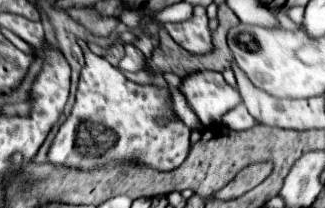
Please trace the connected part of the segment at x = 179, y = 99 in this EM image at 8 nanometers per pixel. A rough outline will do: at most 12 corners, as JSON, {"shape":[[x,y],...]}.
{"shape":[[172,89],[176,115],[190,127],[198,129],[200,121],[190,111],[180,91]]}

